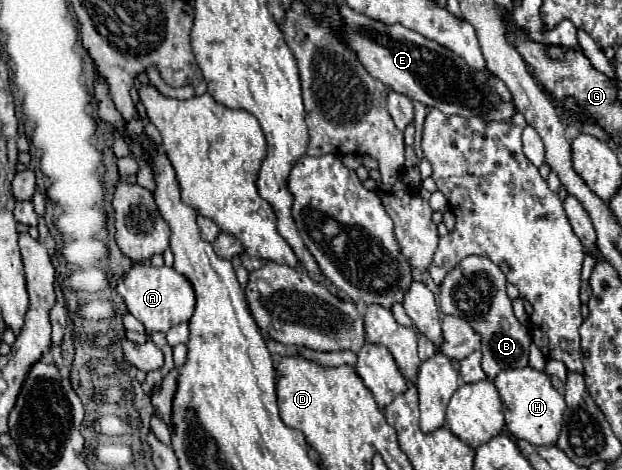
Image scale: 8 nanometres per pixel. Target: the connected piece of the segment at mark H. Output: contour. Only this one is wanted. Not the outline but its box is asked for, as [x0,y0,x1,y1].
[494,367,566,445]

